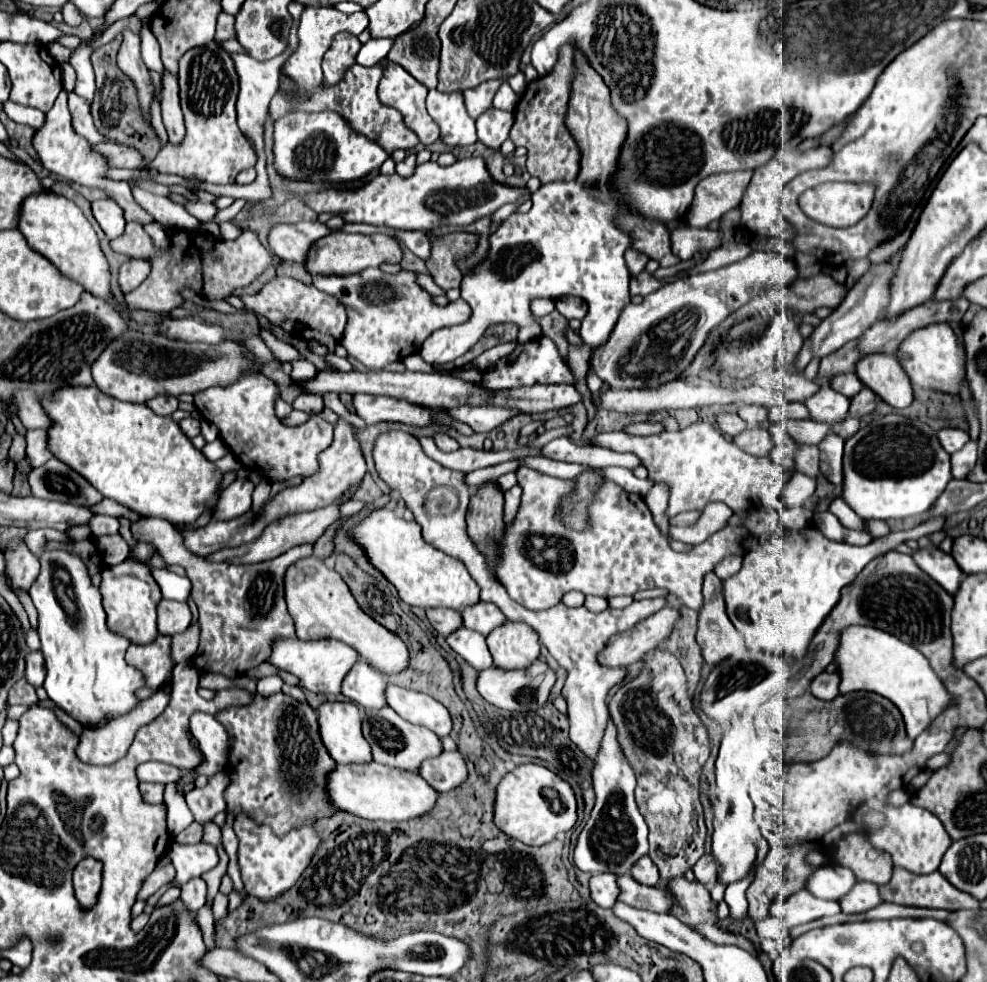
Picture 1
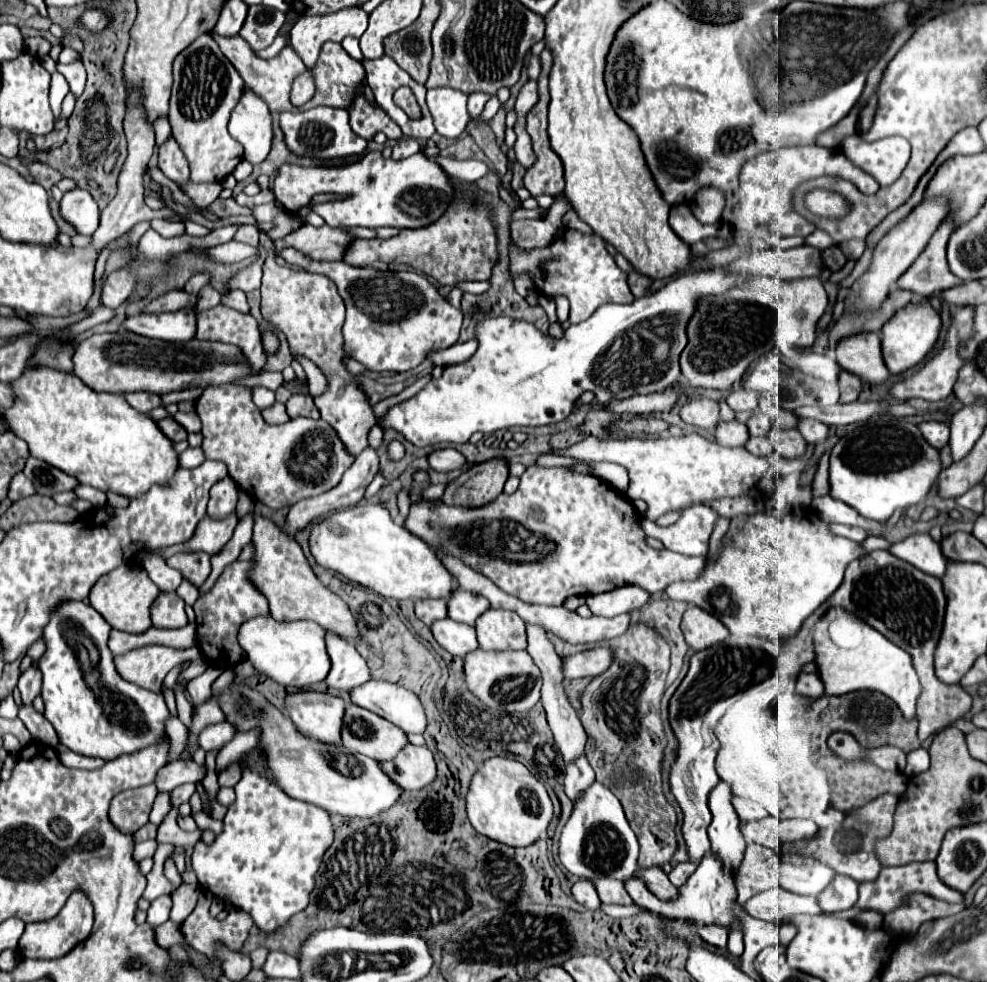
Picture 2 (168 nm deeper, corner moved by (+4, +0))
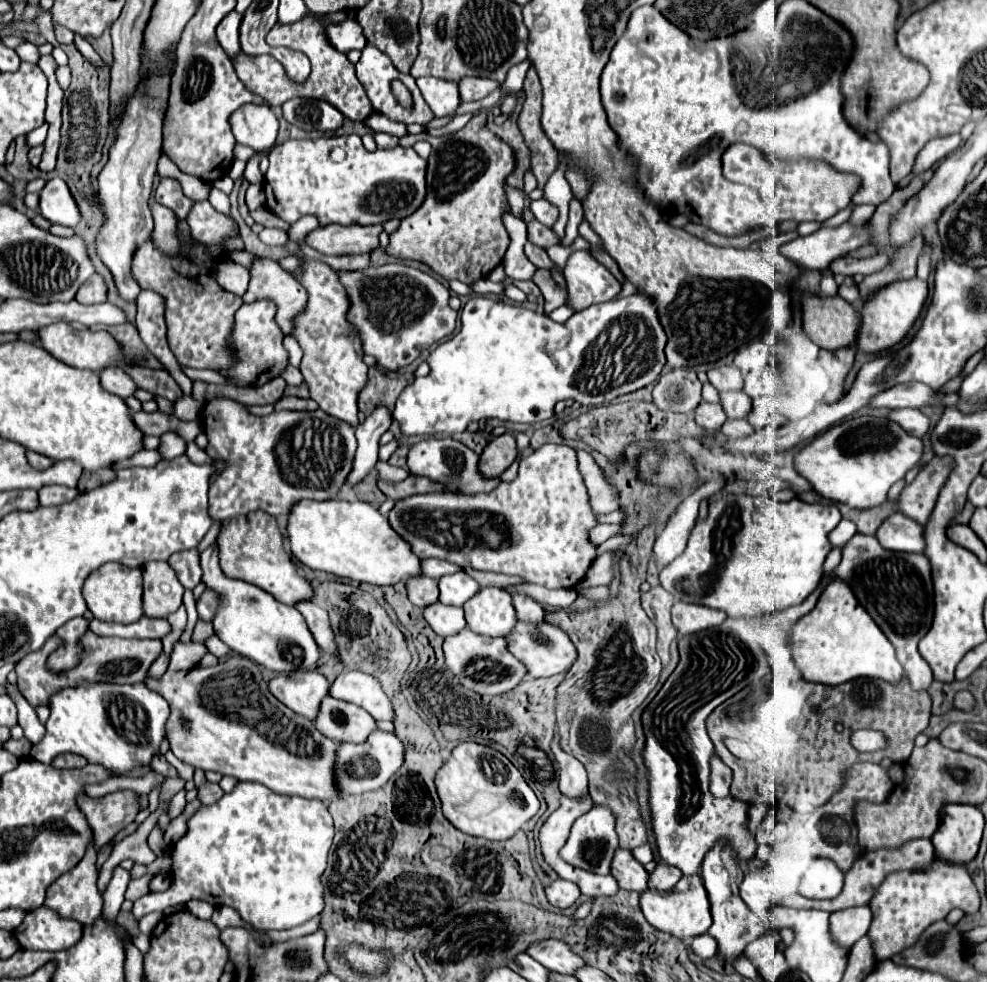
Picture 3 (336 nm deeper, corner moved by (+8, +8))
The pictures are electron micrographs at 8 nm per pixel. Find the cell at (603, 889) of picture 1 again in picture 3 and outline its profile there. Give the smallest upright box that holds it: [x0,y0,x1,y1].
[547,879,581,907]

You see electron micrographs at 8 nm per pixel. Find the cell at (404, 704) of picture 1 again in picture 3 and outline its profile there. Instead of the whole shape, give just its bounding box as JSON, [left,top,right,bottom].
[329,671,395,721]

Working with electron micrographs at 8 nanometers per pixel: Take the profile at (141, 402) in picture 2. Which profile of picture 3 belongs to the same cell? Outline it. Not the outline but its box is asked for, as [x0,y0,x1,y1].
[101,367,139,399]

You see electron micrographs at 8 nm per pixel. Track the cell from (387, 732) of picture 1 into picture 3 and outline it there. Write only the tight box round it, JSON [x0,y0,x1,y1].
[315,697,377,743]

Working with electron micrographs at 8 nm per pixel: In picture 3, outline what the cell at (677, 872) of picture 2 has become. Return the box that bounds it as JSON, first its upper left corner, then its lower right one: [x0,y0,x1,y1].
[649,863,681,891]

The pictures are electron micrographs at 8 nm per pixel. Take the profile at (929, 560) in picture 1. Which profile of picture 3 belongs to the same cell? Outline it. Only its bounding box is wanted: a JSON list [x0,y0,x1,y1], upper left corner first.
[877,513,925,553]

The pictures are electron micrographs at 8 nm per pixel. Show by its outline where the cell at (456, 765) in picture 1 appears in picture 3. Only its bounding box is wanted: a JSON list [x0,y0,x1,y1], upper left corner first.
[337,731,405,795]

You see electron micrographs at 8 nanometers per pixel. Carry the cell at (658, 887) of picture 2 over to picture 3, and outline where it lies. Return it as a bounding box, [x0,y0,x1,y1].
[611,849,649,893]

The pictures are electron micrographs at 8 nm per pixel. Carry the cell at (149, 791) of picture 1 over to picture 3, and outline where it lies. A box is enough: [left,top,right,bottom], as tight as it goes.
[79,791,139,853]

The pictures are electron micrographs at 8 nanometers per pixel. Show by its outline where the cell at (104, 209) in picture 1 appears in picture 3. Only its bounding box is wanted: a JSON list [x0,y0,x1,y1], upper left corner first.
[39,177,81,227]

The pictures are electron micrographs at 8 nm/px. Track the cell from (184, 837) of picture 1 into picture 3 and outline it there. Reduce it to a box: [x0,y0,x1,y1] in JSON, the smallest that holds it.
[167,791,187,819]

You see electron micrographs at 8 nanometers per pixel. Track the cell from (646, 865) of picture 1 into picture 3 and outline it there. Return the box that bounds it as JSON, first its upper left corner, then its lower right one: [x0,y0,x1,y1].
[639,875,711,939]

